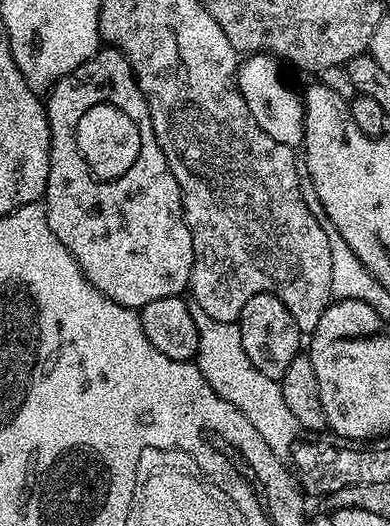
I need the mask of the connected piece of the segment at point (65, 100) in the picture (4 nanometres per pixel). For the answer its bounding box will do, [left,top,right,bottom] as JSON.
[44,48,194,308]

